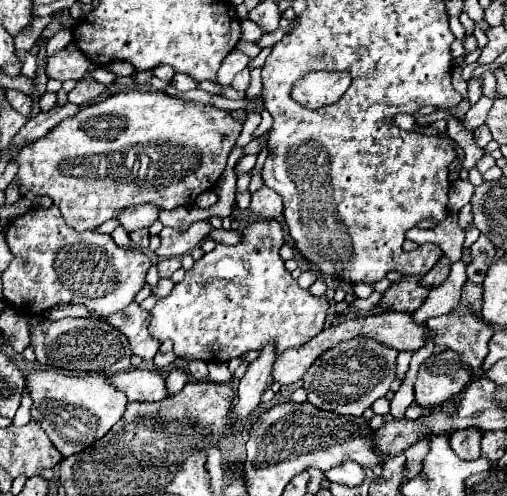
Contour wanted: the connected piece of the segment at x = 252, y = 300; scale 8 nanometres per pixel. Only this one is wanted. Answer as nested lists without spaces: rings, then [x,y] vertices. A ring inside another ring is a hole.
[[[259,220],[259,222],[249,224],[249,226],[243,230],[243,242],[241,242],[241,244],[237,244],[237,246],[217,244],[215,250],[207,252],[201,260],[197,260],[197,262],[193,264],[191,270],[187,270],[183,282],[175,284],[173,292],[171,292],[167,298],[161,298],[161,300],[155,304],[155,308],[151,310],[153,320],[151,320],[151,324],[149,324],[149,334],[151,334],[155,340],[159,340],[159,342],[163,342],[163,340],[173,340],[173,344],[175,344],[173,354],[175,354],[175,356],[191,356],[191,358],[197,358],[197,360],[203,360],[203,362],[215,362],[215,364],[229,362],[229,360],[239,358],[239,356],[243,356],[245,352],[251,352],[251,350],[261,352],[267,344],[273,344],[273,346],[275,346],[275,354],[279,356],[279,354],[283,354],[283,352],[289,350],[289,348],[299,348],[299,346],[303,346],[305,342],[309,342],[313,336],[317,336],[317,334],[323,330],[323,322],[325,322],[325,316],[327,316],[329,302],[327,302],[325,296],[315,298],[315,296],[311,296],[307,290],[299,288],[299,284],[295,282],[295,278],[285,270],[285,264],[283,264],[283,260],[281,260],[281,256],[279,256],[279,248],[283,246],[283,242],[285,242],[285,238],[283,238],[283,228],[281,228],[281,224],[279,224],[277,220]]]

